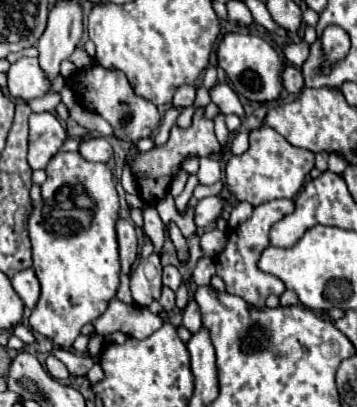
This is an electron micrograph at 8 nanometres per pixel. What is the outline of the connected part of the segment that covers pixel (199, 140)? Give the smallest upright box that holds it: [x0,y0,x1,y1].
[127,110,221,206]

